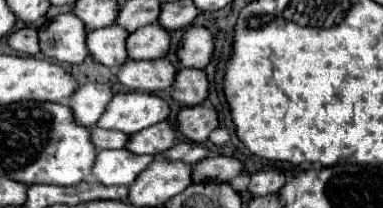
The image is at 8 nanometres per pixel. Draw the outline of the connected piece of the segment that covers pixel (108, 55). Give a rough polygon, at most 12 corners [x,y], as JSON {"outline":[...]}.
{"outline":[[121,25],[87,35],[91,57],[121,67],[129,55]]}

